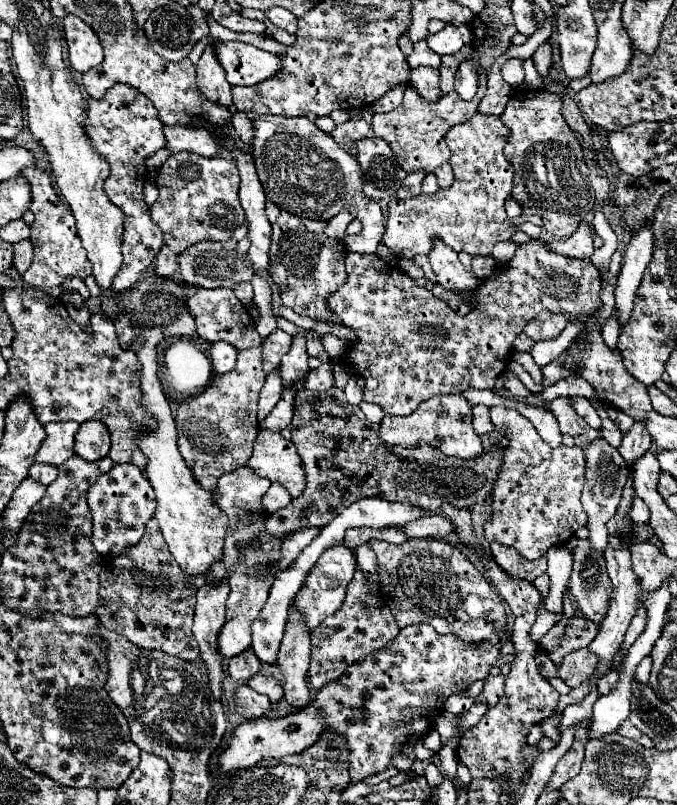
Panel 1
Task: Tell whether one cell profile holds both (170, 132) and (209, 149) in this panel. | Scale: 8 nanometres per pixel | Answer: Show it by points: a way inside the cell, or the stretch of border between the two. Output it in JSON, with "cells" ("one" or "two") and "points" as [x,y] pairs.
{"cells":"one","points":[[189,138]]}

